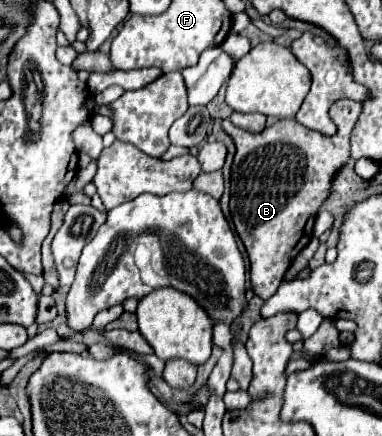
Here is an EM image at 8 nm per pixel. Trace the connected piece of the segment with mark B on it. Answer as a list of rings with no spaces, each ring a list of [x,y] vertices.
[[[352,99],[336,101],[330,107],[330,117],[338,133],[332,137],[310,131],[296,119],[280,119],[260,133],[244,131],[228,119],[222,123],[236,143],[230,213],[250,259],[252,291],[262,301],[276,293],[288,265],[310,243],[316,213],[332,193],[332,179],[350,159],[350,133],[360,113],[362,103]]]

